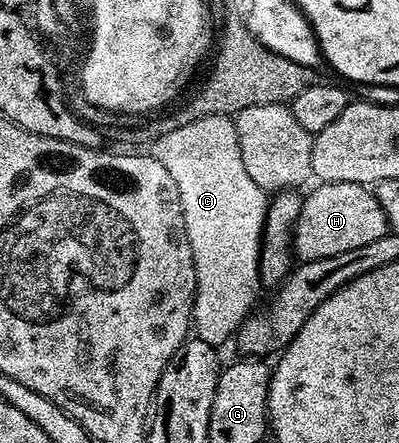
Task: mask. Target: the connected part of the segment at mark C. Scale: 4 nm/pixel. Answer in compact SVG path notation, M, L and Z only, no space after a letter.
M202 116L177 126L153 143L153 155L173 178L183 211L183 229L191 247L195 267L195 299L191 302L191 322L198 339L216 346L230 341L253 310L259 279L259 244L263 241L263 222L267 217L269 196L259 188L242 162L234 119L226 116Z

